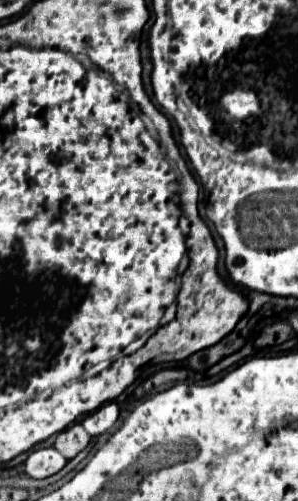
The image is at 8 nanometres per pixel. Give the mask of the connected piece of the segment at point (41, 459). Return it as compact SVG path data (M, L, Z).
M49 447L49 449L37 449L33 451L27 461L25 461L25 473L31 477L31 479L47 479L55 473L59 473L63 467L65 467L65 457Z

